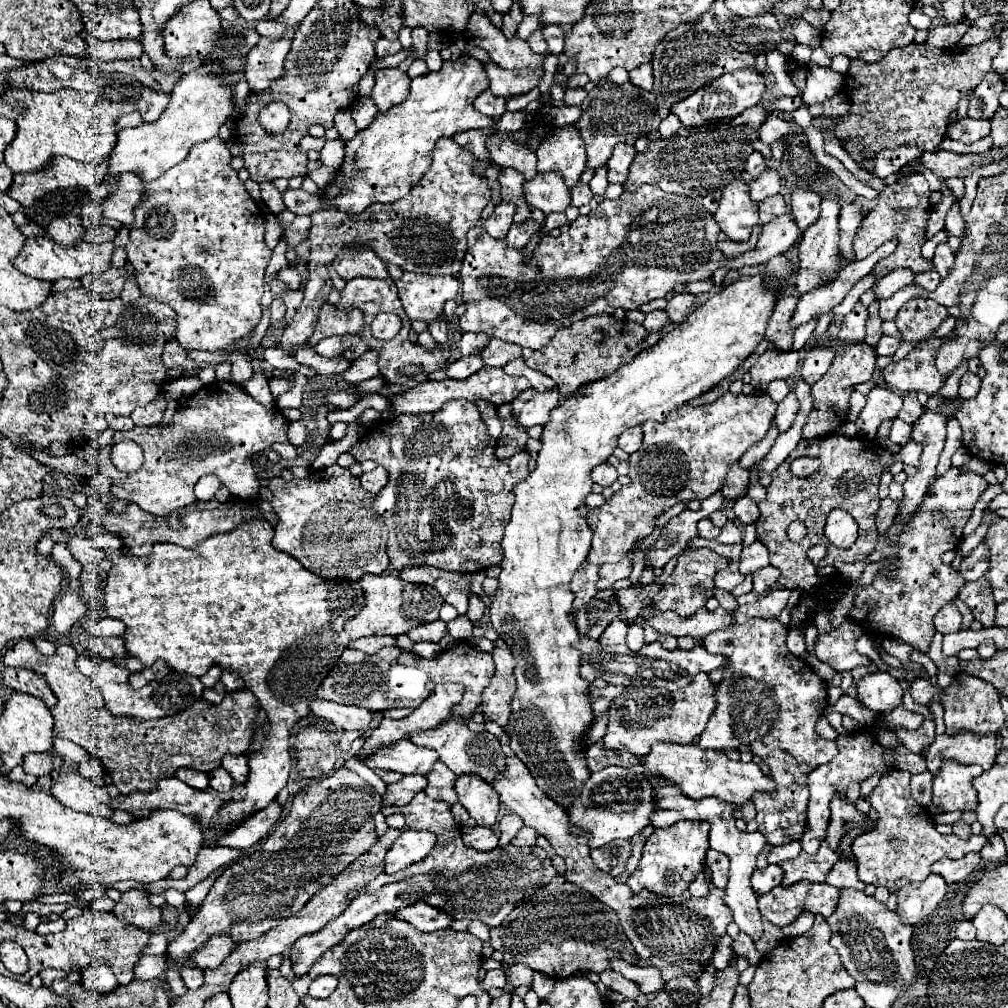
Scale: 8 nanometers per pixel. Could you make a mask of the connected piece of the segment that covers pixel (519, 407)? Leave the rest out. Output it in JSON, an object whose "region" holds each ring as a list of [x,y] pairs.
{"region":[[[527,390],[521,392],[513,402],[513,416],[517,420],[517,426],[531,428],[535,424],[545,426],[549,422],[549,412],[559,404],[559,394],[555,390],[551,392],[535,392]]]}

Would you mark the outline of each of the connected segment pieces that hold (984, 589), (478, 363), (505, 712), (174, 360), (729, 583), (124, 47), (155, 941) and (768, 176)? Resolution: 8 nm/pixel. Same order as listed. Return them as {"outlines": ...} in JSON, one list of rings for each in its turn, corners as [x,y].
{"outlines":[[[[983,576],[975,582],[967,582],[965,588],[961,590],[959,598],[971,608],[973,616],[981,620],[983,626],[993,626],[993,616],[991,616],[991,588],[989,580]]],[[[479,354],[463,356],[463,358],[459,358],[459,360],[455,360],[447,366],[447,376],[453,378],[453,380],[465,380],[481,368],[483,368],[483,360],[481,360]]],[[[497,638],[493,644],[495,648],[491,654],[495,660],[495,676],[491,680],[491,686],[483,690],[481,708],[489,720],[497,722],[499,726],[505,726],[511,714],[511,698],[515,692],[515,660],[501,638]]],[[[169,340],[165,344],[161,360],[169,368],[183,368],[185,374],[195,374],[199,368],[199,364],[195,360],[191,360],[187,352],[183,352],[183,348],[177,344],[177,340]]],[[[731,562],[725,570],[717,572],[715,574],[715,588],[723,588],[723,590],[733,590],[737,584],[743,582],[743,574],[739,572],[739,564],[737,562]]],[[[81,30],[81,38],[87,42],[87,54],[99,60],[121,60],[121,58],[139,58],[143,46],[138,40],[101,41],[91,36],[87,30]]],[[[176,928],[166,933],[153,933],[149,939],[146,947],[141,951],[141,956],[144,955],[162,955],[167,951],[167,947],[170,941],[179,936],[181,932]]],[[[769,170],[769,172],[763,172],[761,176],[757,176],[757,180],[749,178],[747,180],[747,186],[749,186],[749,192],[751,192],[751,198],[755,202],[761,202],[773,194],[779,192],[779,174],[777,170]]]]}

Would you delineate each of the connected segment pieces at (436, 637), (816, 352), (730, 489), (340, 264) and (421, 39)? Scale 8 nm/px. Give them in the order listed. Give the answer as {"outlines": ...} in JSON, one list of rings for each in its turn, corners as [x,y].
{"outlines":[[[[437,620],[437,622],[429,622],[429,624],[421,624],[413,630],[409,630],[409,638],[413,642],[439,642],[443,636],[447,636],[447,626],[443,620]]],[[[815,346],[807,352],[807,358],[803,360],[803,368],[801,368],[801,378],[807,380],[809,384],[815,384],[831,366],[835,358],[835,350],[833,348],[821,348]]],[[[737,460],[737,464],[731,464],[731,468],[725,476],[725,484],[721,488],[721,494],[729,500],[737,500],[747,494],[747,486],[749,486],[749,470],[741,468],[741,464]]],[[[359,246],[357,252],[353,250],[343,250],[337,260],[333,262],[333,268],[343,280],[353,280],[353,278],[389,278],[387,264],[373,254],[367,246]]],[[[415,28],[413,30],[413,46],[415,46],[415,58],[425,58],[427,54],[427,38],[425,38],[425,30],[423,28]]]]}

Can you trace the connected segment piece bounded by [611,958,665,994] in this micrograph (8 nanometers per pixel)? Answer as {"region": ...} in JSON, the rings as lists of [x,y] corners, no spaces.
{"region":[[[617,958],[617,960],[611,960],[611,968],[615,972],[619,972],[621,976],[625,976],[627,980],[635,982],[639,986],[641,994],[655,994],[655,992],[661,992],[665,988],[661,972],[655,966],[641,968],[637,964],[629,964],[629,962]]]}

